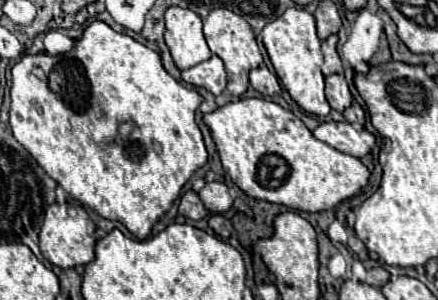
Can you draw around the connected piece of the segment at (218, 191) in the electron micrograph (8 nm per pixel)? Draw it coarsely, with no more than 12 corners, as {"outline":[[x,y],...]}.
{"outline":[[208,183],[198,191],[210,213],[232,207],[230,189],[224,183]]}

